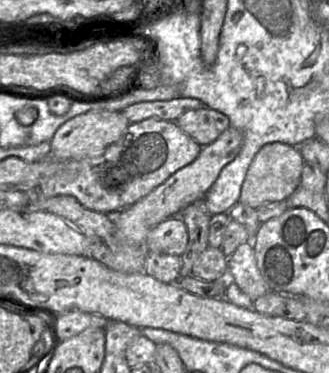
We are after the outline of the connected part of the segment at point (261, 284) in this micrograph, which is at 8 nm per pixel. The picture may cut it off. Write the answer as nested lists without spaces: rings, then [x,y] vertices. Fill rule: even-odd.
[[[252,241],[237,247],[228,258],[228,270],[233,281],[252,301],[272,292],[257,267]]]

